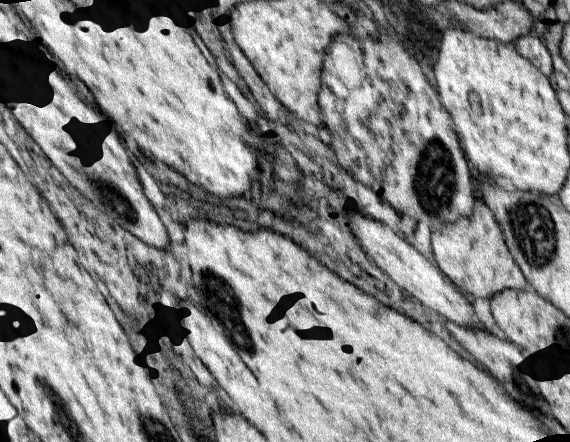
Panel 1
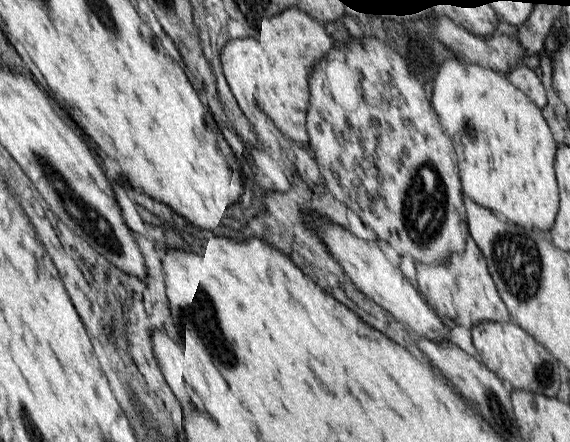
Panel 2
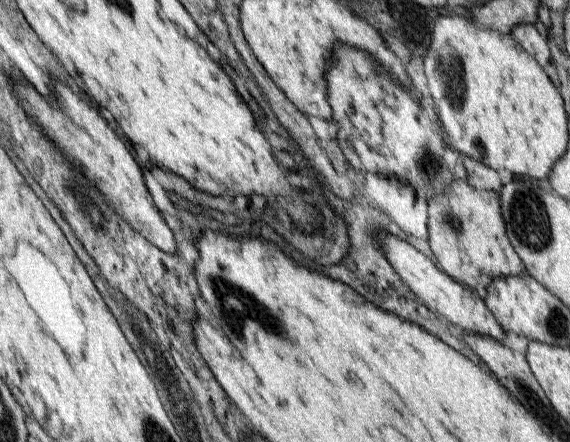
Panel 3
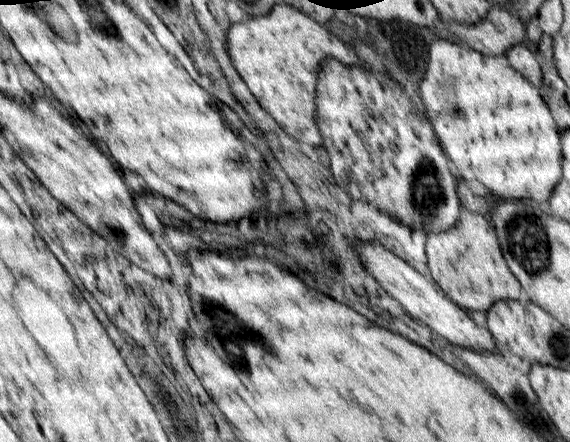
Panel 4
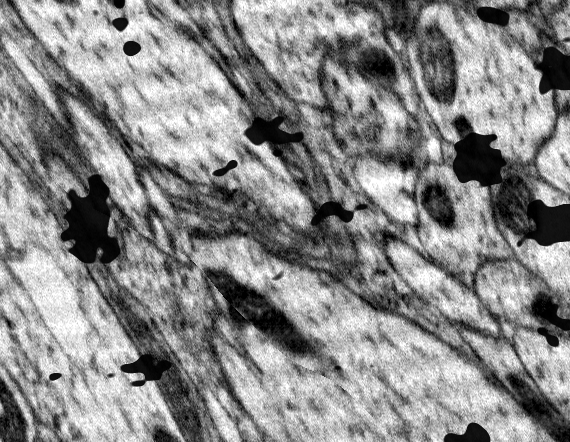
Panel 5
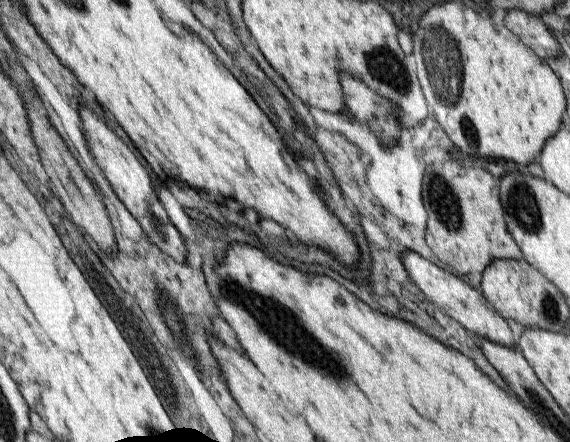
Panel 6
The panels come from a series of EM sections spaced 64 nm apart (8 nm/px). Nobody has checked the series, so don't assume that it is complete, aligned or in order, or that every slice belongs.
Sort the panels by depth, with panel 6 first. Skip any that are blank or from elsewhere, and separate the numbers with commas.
6, 5, 3, 4, 1, 2

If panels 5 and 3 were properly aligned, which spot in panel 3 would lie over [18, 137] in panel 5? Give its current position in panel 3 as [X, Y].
[28, 145]

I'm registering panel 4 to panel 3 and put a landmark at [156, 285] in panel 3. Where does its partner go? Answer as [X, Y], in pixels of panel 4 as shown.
[154, 312]

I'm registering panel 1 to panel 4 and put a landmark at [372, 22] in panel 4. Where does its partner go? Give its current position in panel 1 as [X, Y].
[382, 1]

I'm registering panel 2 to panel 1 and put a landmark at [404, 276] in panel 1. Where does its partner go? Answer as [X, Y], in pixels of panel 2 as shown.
[386, 295]

